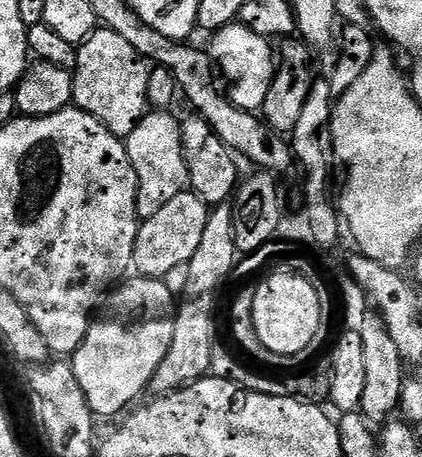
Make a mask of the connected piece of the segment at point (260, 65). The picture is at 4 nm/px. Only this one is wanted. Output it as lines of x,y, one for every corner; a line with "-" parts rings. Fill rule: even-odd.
238,23
216,29
210,37
211,59
221,77
223,73
224,79
227,80
226,88
229,90
231,104
248,111
262,110
277,68
277,53
272,42
257,35
257,31

